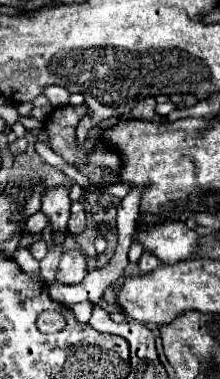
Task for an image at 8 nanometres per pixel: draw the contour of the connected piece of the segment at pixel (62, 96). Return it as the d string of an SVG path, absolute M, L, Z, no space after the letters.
M49 85L49 87L45 87L45 89L43 89L43 95L45 95L55 107L69 103L69 91L63 89L63 87L57 87L57 85Z

